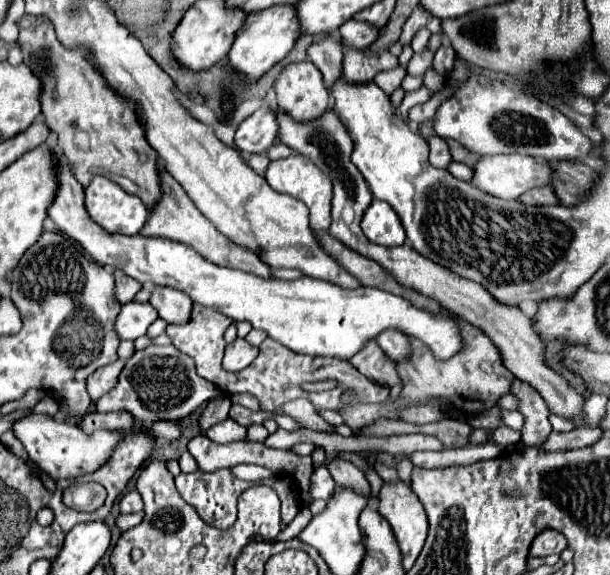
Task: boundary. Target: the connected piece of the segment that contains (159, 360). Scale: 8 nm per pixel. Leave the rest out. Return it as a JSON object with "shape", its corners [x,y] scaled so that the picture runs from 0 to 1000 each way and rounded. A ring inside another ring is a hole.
{"shape":[[[241,602],[225,609],[205,633],[192,671],[152,699],[159,717],[205,713],[225,734],[257,730],[293,730],[320,717],[333,699],[356,689],[359,678],[343,661],[333,661],[320,647],[320,633],[310,619],[293,612],[287,602]]]}

